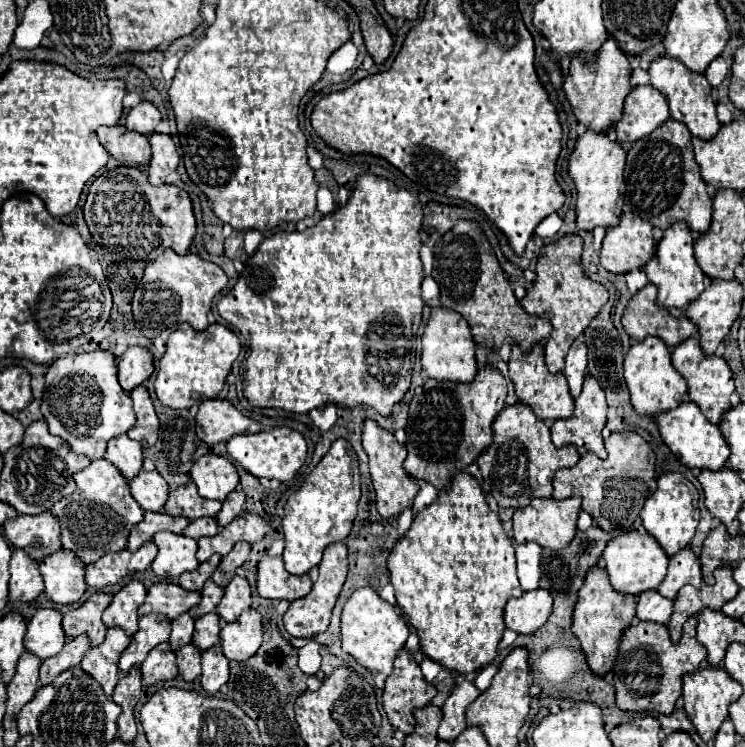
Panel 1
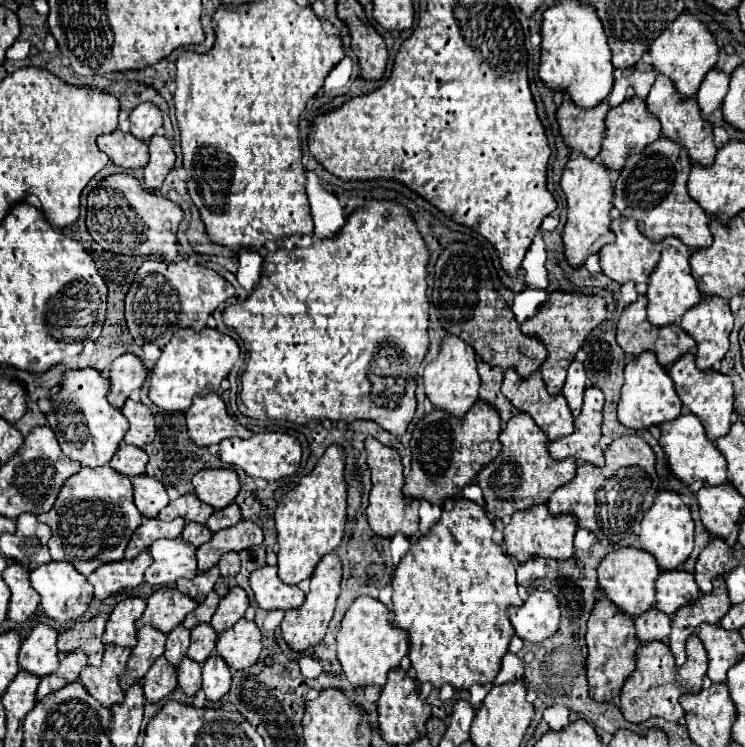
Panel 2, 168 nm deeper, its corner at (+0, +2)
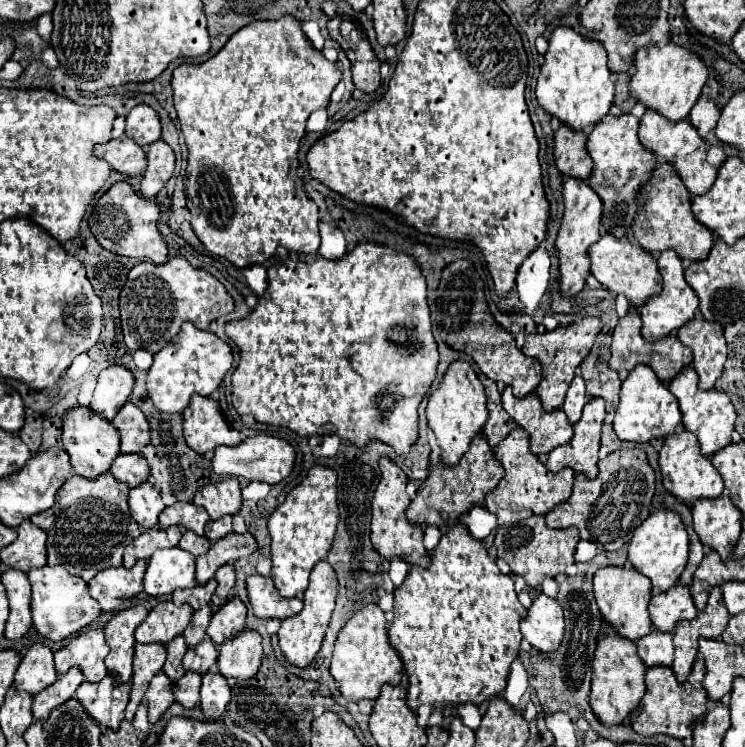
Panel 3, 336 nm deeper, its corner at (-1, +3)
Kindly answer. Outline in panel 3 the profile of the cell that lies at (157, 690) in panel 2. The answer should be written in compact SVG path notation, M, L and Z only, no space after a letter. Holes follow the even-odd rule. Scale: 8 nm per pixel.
M157 673L157 677L153 677L145 693L145 703L149 709L149 721L151 725L155 725L161 719L161 715L169 709L169 705L173 703L173 685L165 677L165 673Z

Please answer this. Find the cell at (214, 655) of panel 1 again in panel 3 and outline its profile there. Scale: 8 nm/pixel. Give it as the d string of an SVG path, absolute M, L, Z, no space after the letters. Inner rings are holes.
M209 671L203 675L203 687L201 687L201 711L207 721L217 721L231 699L231 691L227 685L227 679L221 677L221 673Z

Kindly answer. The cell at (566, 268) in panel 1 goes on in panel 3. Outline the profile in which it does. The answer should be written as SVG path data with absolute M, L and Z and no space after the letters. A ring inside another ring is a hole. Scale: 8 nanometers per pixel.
M585 317L581 323L573 323L573 325L567 325L567 327L557 327L551 333L531 333L531 335L525 337L523 353L541 363L543 379L541 379L535 395L539 397L545 411L555 411L563 405L565 393L567 393L567 389L569 389L569 385L575 377L575 369L589 355L599 331L601 331L601 319Z

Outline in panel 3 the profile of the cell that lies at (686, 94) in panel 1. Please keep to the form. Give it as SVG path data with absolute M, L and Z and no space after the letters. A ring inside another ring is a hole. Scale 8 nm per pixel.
M647 111L643 115L641 123L639 123L639 141L655 157L665 159L667 163L673 165L673 169L677 171L677 175L685 183L685 187L691 193L691 197L703 195L703 193L707 193L713 187L713 181L717 177L717 169L713 169L707 163L707 159L705 159L709 145L699 137L697 129L687 119L685 121L679 121L677 125L669 125L669 121L665 121L665 119L657 117L655 113L649 113Z

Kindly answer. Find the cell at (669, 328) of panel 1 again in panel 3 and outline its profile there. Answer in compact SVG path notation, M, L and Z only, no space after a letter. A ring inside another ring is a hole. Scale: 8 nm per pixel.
M629 309L629 313L625 317L619 319L615 331L613 331L613 341L611 341L611 359L609 359L609 367L613 371L631 371L637 365L649 365L657 379L663 383L669 383L677 373L681 373L685 367L691 365L693 355L689 347L683 347L681 341L677 337L665 337L665 341L655 341L653 345L649 345L643 337L641 337L641 317L637 313L637 309Z

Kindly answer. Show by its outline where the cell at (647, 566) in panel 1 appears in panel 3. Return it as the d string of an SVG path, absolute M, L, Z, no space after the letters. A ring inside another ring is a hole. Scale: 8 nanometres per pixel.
M631 565L597 569L593 575L593 595L603 621L611 625L621 637L629 641L639 641L641 637L649 635L651 631L651 619L647 611L647 605L651 599L649 579L641 577L641 573L637 573Z

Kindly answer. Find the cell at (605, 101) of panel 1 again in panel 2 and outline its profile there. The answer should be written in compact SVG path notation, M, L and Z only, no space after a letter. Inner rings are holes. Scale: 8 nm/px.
M564 94L564 100L556 112L564 142L574 152L582 152L588 158L596 158L600 154L602 138L606 136L604 130L608 110L610 110L608 98L602 100L598 106L580 108L572 102L568 94Z

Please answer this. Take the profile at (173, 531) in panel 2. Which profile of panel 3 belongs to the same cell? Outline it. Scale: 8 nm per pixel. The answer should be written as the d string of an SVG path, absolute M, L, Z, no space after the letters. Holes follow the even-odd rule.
M173 527L173 529L165 529L165 531L159 531L159 529L149 529L149 531L143 531L131 545L129 549L125 549L125 555L123 555L123 567L133 567L139 559L147 561L157 549L169 549L169 547L177 547L181 539L181 529Z

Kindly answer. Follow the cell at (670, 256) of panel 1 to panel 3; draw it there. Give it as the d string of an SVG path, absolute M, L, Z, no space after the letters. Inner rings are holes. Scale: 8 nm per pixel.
M663 251L657 259L659 263L659 273L661 273L661 283L663 283L663 291L655 297L651 297L639 311L641 311L641 335L645 341L659 341L661 337L667 337L669 333L677 331L679 327L683 327L687 321L691 321L697 313L699 301L697 295L689 289L685 277L683 277L683 265L681 259L677 259L677 253L673 251Z

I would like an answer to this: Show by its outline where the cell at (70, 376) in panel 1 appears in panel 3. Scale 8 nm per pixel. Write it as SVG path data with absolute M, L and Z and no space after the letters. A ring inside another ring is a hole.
M85 407L71 409L63 419L63 445L69 453L69 463L73 471L87 479L97 479L99 475L107 473L111 461L119 455L119 437L113 423L101 421L101 417L93 417Z

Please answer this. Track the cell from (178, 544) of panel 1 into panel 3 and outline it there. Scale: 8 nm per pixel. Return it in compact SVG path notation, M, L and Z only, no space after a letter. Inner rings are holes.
M179 547L159 549L147 563L145 593L149 597L171 595L175 589L191 589L195 581L195 557Z

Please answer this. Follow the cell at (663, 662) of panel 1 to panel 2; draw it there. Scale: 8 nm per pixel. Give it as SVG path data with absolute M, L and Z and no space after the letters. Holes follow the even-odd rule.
M690 634L686 642L686 662L682 666L674 664L672 652L666 642L642 642L636 650L636 670L626 678L620 692L620 710L628 722L644 722L652 716L662 716L666 720L678 722L684 716L684 708L678 698L684 692L702 690L702 678L706 676L706 652L696 634Z

